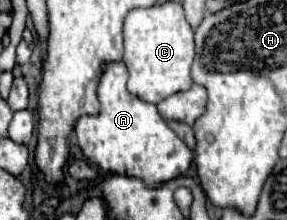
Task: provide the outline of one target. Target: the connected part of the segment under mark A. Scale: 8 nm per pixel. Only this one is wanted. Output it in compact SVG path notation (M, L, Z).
M110 63L98 85L100 113L84 115L76 123L78 145L88 161L98 165L102 171L118 173L126 177L136 177L148 187L160 187L166 181L172 181L184 175L194 159L194 153L186 143L166 125L160 117L156 105L150 105L126 89L128 71L124 63Z

